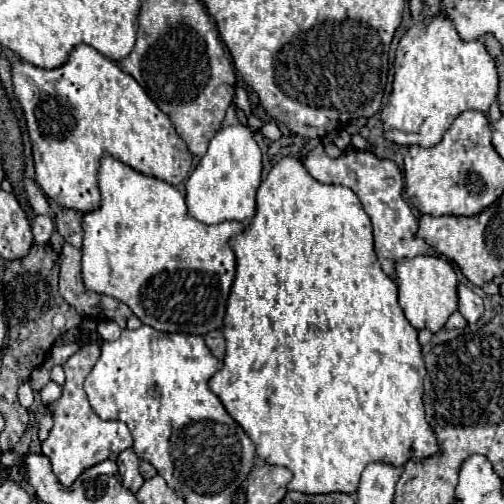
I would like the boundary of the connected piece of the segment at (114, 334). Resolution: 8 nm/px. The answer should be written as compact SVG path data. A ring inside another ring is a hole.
M101 320L99 326L97 326L97 334L103 338L103 340L117 340L119 334L121 334L121 328L115 320Z

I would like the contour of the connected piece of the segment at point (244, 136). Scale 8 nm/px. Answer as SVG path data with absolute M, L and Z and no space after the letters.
M245 124L221 128L211 140L207 154L187 178L185 204L189 214L205 224L225 220L249 222L255 216L255 192L261 182L261 168L261 150L253 140L253 132Z

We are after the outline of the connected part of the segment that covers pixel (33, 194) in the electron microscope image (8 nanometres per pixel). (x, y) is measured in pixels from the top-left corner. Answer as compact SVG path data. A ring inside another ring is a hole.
M25 178L25 192L33 212L36 215L49 215L49 203L45 192L31 180Z

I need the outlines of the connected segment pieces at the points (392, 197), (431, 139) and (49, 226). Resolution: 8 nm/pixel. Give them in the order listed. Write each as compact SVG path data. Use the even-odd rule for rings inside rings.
M323 146L313 148L305 158L307 172L325 184L341 184L351 188L365 212L369 214L373 222L373 236L375 236L375 252L379 258L379 264L383 272L391 278L395 278L395 266L403 258L415 258L419 254L427 254L429 246L425 240L417 238L417 220L409 208L409 204L403 200L403 176L395 162L381 160L371 152L351 152L339 158L329 158L323 152Z
M429 16L417 26L409 28L397 46L395 64L399 66L395 70L393 92L389 96L387 106L381 110L381 122L383 128L387 128L383 130L383 136L399 146L423 146L423 148L437 146L445 130L453 124L453 120L461 112L465 110L489 112L489 106L497 98L497 70L493 58L487 54L485 46L479 40L463 42L457 36L453 22L447 20L445 16Z
M37 216L33 220L33 236L35 236L35 244L37 246L45 246L53 234L53 222L49 216Z

